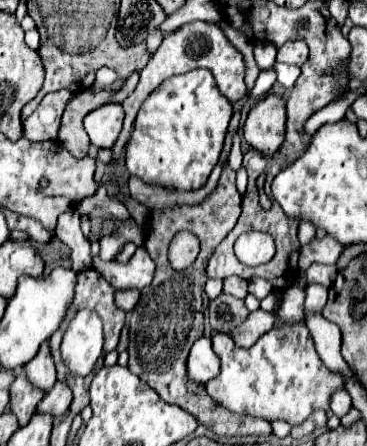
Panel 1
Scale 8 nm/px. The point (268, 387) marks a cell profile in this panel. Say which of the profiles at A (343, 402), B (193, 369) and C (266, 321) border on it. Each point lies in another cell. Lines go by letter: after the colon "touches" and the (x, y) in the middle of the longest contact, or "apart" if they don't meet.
A: touches (331, 397)
B: touches (218, 361)
C: touches (254, 342)

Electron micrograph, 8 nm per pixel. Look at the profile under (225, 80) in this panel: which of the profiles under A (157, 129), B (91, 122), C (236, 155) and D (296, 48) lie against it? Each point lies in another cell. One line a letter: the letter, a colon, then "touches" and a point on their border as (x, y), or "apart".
A: touches (180, 74)
B: touches (123, 119)
C: apart
D: apart

